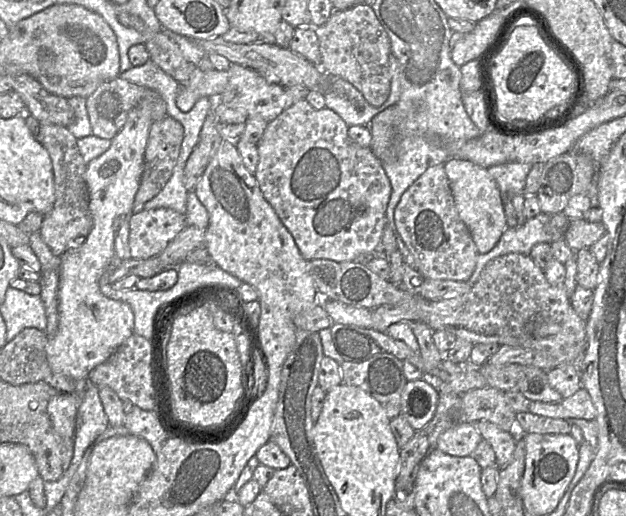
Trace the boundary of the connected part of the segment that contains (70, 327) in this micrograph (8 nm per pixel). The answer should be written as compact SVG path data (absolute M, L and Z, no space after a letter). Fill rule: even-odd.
M142 100L130 111L124 126L111 139L109 149L89 162L86 181L93 226L85 238L79 238L60 257L59 321L55 335L48 338L46 355L53 372L78 382L78 393L57 391L48 403L51 425L65 439L74 440L77 413L89 373L105 362L134 333L134 313L131 306L103 295L100 279L115 258L114 222L117 218L130 217L132 214L134 198L143 173L149 130L153 123L151 111L152 100Z

